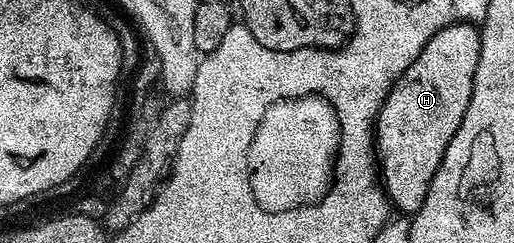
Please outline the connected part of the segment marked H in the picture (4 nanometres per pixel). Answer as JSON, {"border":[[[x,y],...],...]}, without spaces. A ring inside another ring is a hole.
{"border":[[[453,23],[450,27],[440,29],[424,49],[420,49],[420,57],[392,85],[382,108],[378,110],[376,120],[376,158],[380,168],[380,178],[386,189],[386,196],[391,204],[398,207],[399,212],[413,213],[424,205],[424,197],[430,188],[436,169],[440,169],[440,161],[444,161],[444,153],[448,149],[448,141],[456,137],[456,129],[460,129],[460,121],[464,121],[464,113],[468,109],[468,101],[472,97],[472,81],[476,77],[476,65],[480,61],[480,31],[472,23]]]}

